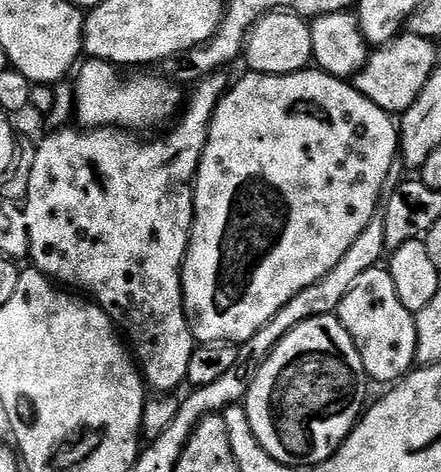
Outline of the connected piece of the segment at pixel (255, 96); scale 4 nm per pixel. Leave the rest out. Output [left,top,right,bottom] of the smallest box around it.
[180,67,398,345]

